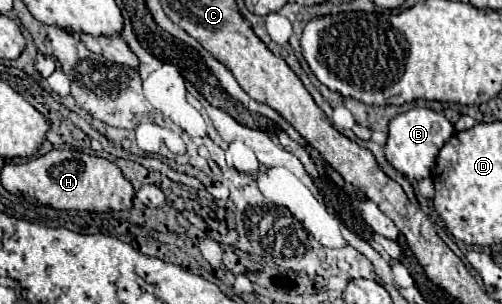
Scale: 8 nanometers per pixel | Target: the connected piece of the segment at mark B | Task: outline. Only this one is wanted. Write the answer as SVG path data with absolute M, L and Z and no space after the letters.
M412 108L404 114L398 114L396 118L392 118L390 126L388 126L388 142L386 142L386 160L400 170L406 178L428 178L432 174L432 168L436 166L436 158L440 148L448 142L448 138L452 138L454 134L454 126L446 120L446 116L442 112L434 112L432 108Z

